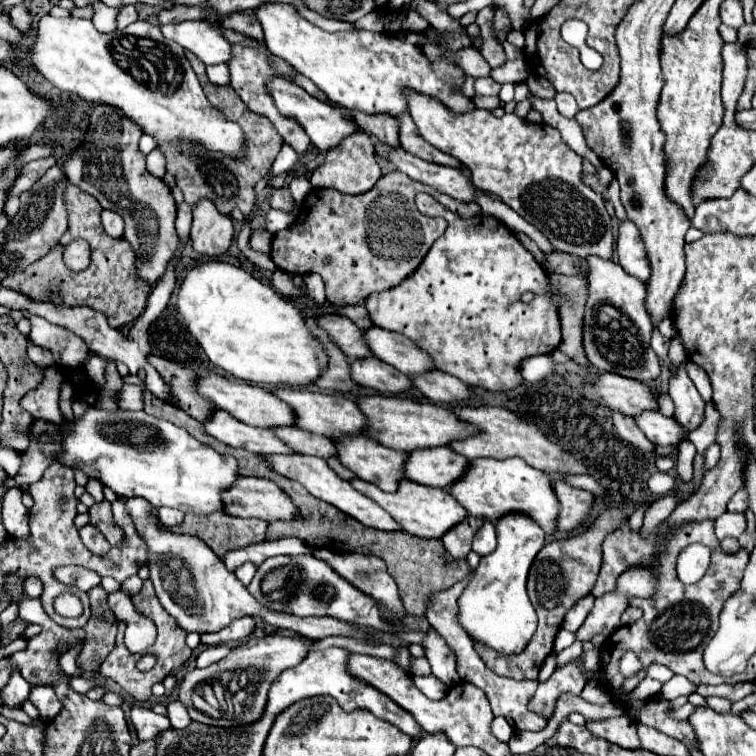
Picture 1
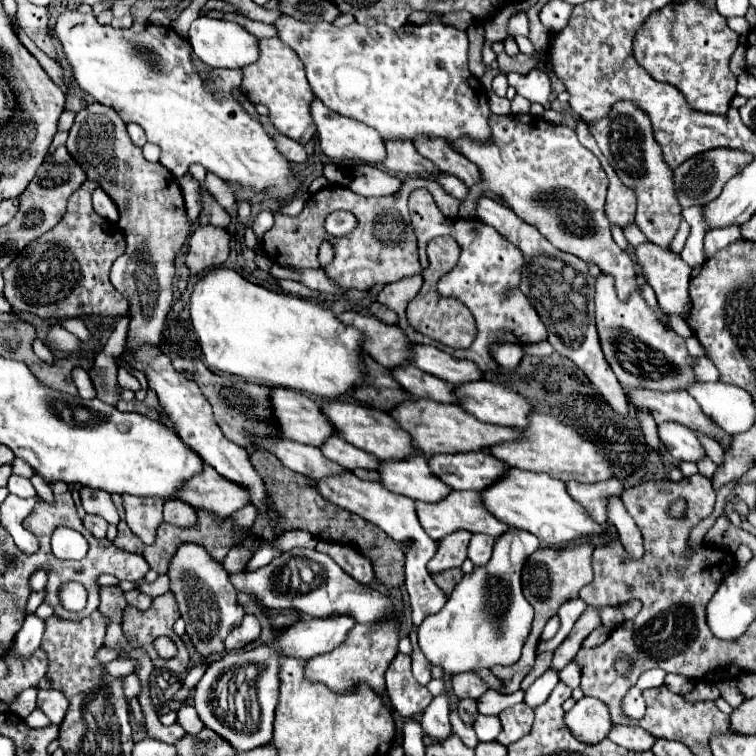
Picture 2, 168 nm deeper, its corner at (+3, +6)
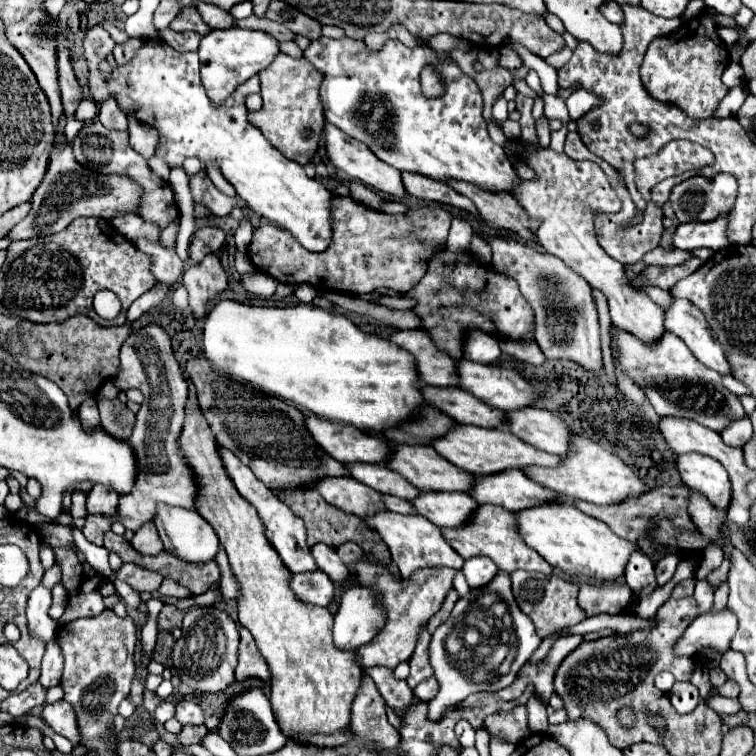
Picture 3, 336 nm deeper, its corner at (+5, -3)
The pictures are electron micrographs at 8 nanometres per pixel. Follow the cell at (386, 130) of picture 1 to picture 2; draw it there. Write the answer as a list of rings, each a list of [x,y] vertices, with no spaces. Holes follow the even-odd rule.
[[[386,144],[388,150],[388,160],[384,164],[386,170],[396,172],[396,174],[406,174],[406,176],[436,176],[440,170],[426,160],[424,156],[418,154],[414,144]]]

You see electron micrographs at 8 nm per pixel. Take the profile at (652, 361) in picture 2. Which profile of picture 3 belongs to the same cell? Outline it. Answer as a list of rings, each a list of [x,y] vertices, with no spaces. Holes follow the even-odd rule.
[[[610,325],[610,347],[616,351],[614,361],[618,363],[620,371],[642,387],[658,415],[686,417],[714,431],[722,431],[732,419],[744,415],[738,397],[722,385],[720,373],[696,361],[688,345],[684,345],[684,341],[680,341],[680,337],[674,333],[664,331],[656,345],[644,345],[644,341],[632,337],[628,331]]]

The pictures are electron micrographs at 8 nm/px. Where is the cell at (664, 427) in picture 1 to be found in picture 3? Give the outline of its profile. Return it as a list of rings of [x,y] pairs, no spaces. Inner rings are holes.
[[[684,453],[678,455],[678,471],[682,481],[692,489],[710,499],[710,503],[718,509],[726,509],[730,505],[730,481],[726,469],[712,459],[700,457],[700,453]]]

